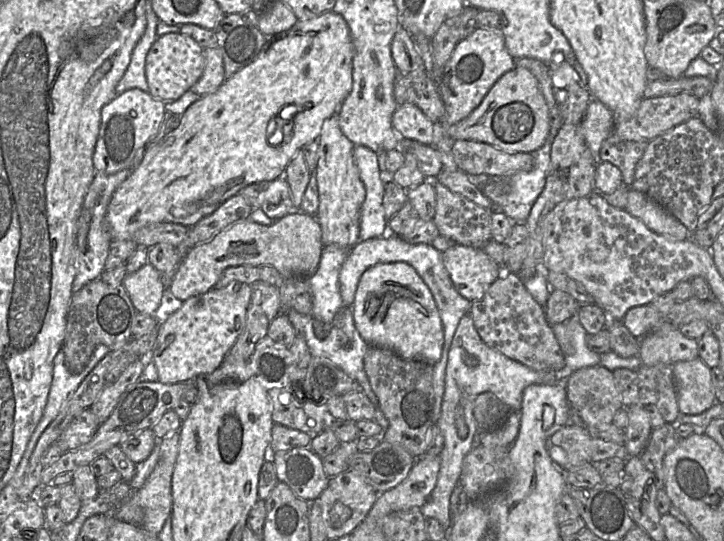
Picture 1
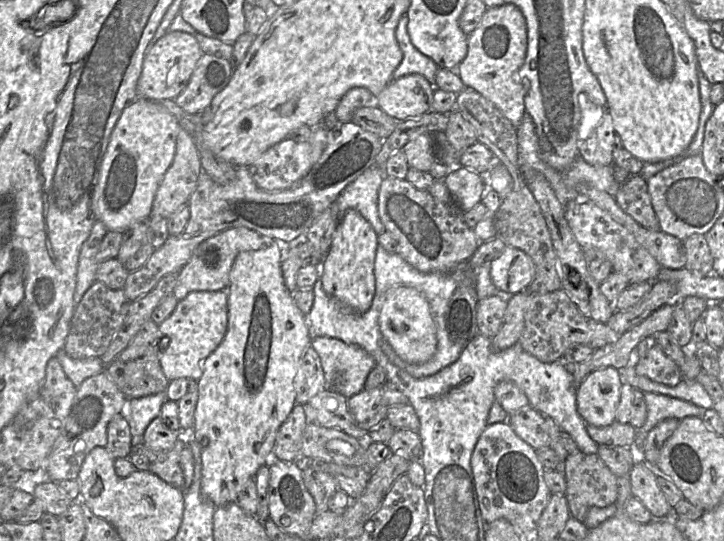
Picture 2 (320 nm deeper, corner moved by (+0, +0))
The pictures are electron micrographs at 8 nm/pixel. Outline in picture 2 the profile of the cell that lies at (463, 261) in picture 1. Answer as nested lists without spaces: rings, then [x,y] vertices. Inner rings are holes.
[[[506,246],[490,265],[493,284],[509,294],[525,291],[535,277],[532,258],[524,251],[511,246]]]

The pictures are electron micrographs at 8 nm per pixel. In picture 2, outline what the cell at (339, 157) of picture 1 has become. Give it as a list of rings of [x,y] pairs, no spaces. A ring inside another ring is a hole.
[[[346,210],[321,263],[320,279],[326,294],[356,312],[368,311],[375,295],[374,263],[378,244],[378,235],[371,224],[357,210]]]

